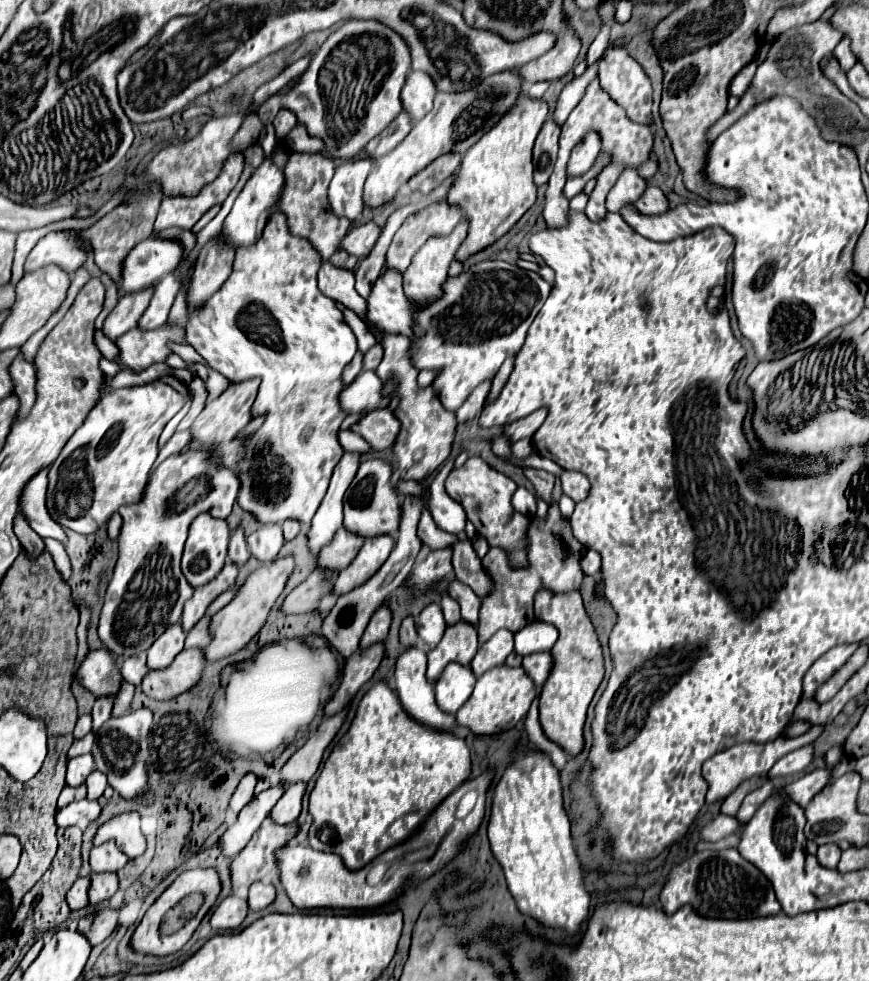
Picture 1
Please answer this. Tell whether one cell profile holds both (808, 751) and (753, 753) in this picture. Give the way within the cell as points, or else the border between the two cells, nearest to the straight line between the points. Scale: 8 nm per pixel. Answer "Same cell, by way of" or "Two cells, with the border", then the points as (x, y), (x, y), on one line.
Two cells, with the border (768, 776), (770, 768), (780, 758), (798, 748), (813, 744)

